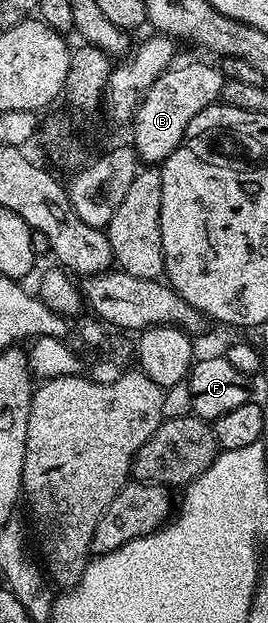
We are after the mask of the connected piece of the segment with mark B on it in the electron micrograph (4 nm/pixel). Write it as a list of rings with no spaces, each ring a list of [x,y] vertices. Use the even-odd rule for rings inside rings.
[[[187,63],[184,67],[175,66],[168,66],[167,70],[161,73],[161,77],[157,77],[157,81],[143,95],[143,100],[139,102],[139,108],[135,110],[133,116],[135,128],[131,131],[130,142],[135,148],[136,155],[147,165],[162,164],[163,160],[169,157],[169,153],[184,146],[189,121],[193,121],[193,117],[197,117],[197,113],[201,113],[205,105],[220,102],[223,93],[225,75],[222,75],[217,68],[210,67],[207,63]]]

